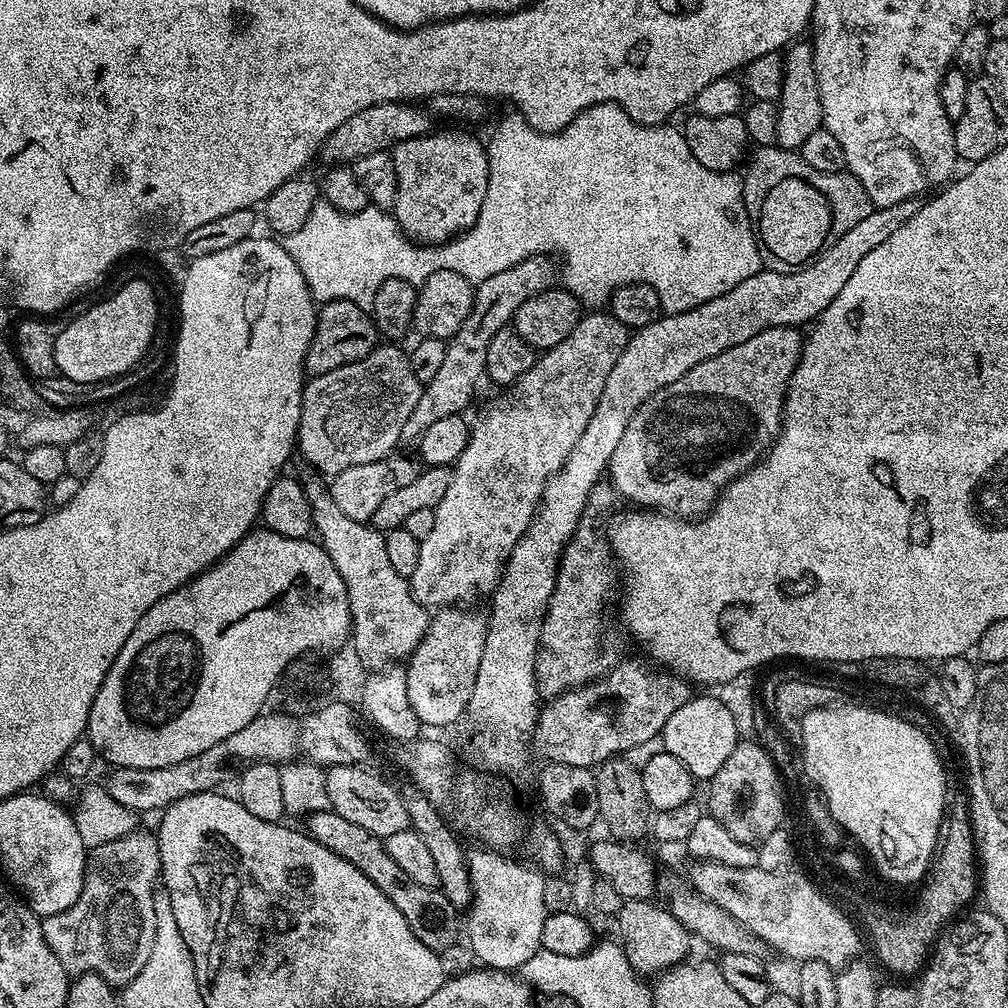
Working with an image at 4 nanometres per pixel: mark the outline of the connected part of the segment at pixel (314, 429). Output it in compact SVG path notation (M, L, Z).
M377 346L373 348L372 352L358 362L350 362L346 366L338 366L338 370L330 370L330 374L322 374L321 376L311 377L305 383L304 397L302 398L302 414L300 415L300 431L298 433L298 452L305 456L310 463L313 464L315 471L320 474L335 474L346 470L350 466L362 466L366 462L374 462L375 460L382 460L385 456L393 455L395 445L400 438L400 431L406 422L406 418L410 418L410 414L414 414L414 406L418 406L418 398L420 397L421 384L418 378L414 378L414 370L410 370L408 365L408 357L402 351L399 352L399 347L396 346Z

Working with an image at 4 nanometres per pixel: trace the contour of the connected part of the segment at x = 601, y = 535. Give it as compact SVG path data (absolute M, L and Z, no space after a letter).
M586 514L581 518L579 526L574 530L570 542L564 547L564 552L560 556L554 592L548 602L540 630L540 645L536 650L536 687L541 697L561 696L563 692L571 692L581 688L583 684L591 684L592 681L607 676L620 663L621 629L618 627L617 617L616 620L612 617L612 603L615 600L617 603L621 584L618 565L606 539L605 529L602 524L600 528L598 517Z

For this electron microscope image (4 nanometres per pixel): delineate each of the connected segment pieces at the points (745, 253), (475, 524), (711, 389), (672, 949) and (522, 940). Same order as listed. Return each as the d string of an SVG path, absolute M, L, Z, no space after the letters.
M596 104L593 108L587 108L580 112L574 122L570 122L561 132L539 132L525 122L519 114L511 114L492 132L492 137L487 137L488 149L488 185L486 186L486 202L482 202L482 210L474 222L474 226L467 232L456 237L455 240L447 240L444 244L435 246L430 244L418 244L410 239L396 221L391 211L369 206L357 212L340 212L326 199L320 199L310 210L310 218L294 234L283 237L282 243L286 254L294 258L298 264L298 270L302 270L302 278L306 278L306 286L312 291L313 300L320 304L329 304L335 300L354 302L354 306L365 310L371 309L374 302L374 294L378 294L378 286L390 278L402 278L406 282L417 286L424 284L430 274L438 270L454 270L454 274L462 274L462 278L479 282L490 278L490 274L499 274L502 270L510 270L512 266L518 266L520 262L531 256L553 256L562 260L562 286L570 294L574 294L580 300L581 305L588 306L592 296L611 297L616 288L627 284L645 284L658 294L661 309L665 313L688 312L694 306L706 302L715 296L726 294L726 290L734 290L738 282L746 282L746 278L761 271L760 248L756 245L756 231L752 228L752 219L748 217L748 211L744 205L744 186L739 175L732 172L715 172L706 170L694 154L690 154L690 146L686 142L683 131L679 127L668 128L667 123L639 124L626 114L624 108L616 104Z
M592 312L589 316L588 313L581 315L578 326L574 326L574 330L570 330L570 334L566 334L566 338L562 338L562 342L558 342L558 346L541 351L537 355L534 366L530 366L530 370L526 370L526 374L522 374L522 378L518 378L518 382L505 391L508 393L501 400L494 401L485 410L484 417L477 424L473 423L471 425L466 450L462 450L462 454L456 459L452 468L450 486L446 490L446 495L442 497L442 502L438 502L438 506L434 509L434 526L430 530L430 534L426 534L426 538L420 541L418 566L410 578L410 587L418 603L429 610L451 608L463 605L465 602L472 602L468 600L482 595L483 592L484 595L491 593L492 589L495 588L508 556L514 550L518 538L522 538L522 534L526 534L536 509L540 506L540 499L544 493L546 482L562 470L566 458L570 458L570 450L574 450L578 438L582 438L582 430L586 430L590 418L594 418L594 408L598 406L598 400L602 398L602 390L606 387L606 378L610 378L610 370L614 370L614 362L618 362L622 350L626 350L629 335L630 330L626 326L622 326L622 322L618 322L618 318L614 318L610 314L604 313L603 316L600 312Z
M800 328L762 330L762 334L754 334L754 338L749 338L747 342L738 342L738 346L730 346L730 350L722 350L722 354L718 354L714 358L706 358L706 362L698 362L698 366L694 366L694 370L682 374L682 378L678 378L678 382L670 382L670 386L658 390L658 394L651 396L636 411L634 418L630 418L630 426L626 426L626 434L622 434L622 442L618 442L618 450L614 450L614 454L610 458L606 476L607 479L612 479L613 486L611 485L611 487L614 489L615 495L633 500L636 503L633 505L643 506L648 510L666 512L670 516L681 518L707 516L728 484L734 482L744 472L749 472L755 464L760 463L772 443L776 441L776 435L780 432L780 423L784 420L784 399L788 396L788 383L800 361L800 352L804 348L804 341L805 337Z
M625 900L622 910L614 917L614 924L620 927L618 940L624 945L630 966L641 977L655 977L681 963L689 955L690 933L686 926L682 926L682 922L678 922L678 918L674 918L667 907L660 905L659 908L652 900Z
M483 846L473 849L467 853L472 902L466 912L466 940L468 936L468 944L483 967L502 972L518 970L541 949L542 926L548 917L542 902L545 873L507 860L499 851Z

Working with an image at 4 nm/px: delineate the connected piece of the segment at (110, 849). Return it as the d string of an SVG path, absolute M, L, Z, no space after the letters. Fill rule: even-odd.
M135 830L124 837L102 842L97 848L91 849L86 860L82 894L78 894L78 902L74 902L70 910L45 916L42 920L42 934L50 950L54 950L54 958L62 962L69 977L85 976L88 972L93 972L116 990L123 989L124 985L138 978L142 966L146 966L150 959L151 948L154 947L154 893L158 891L160 883L160 851L151 831Z

